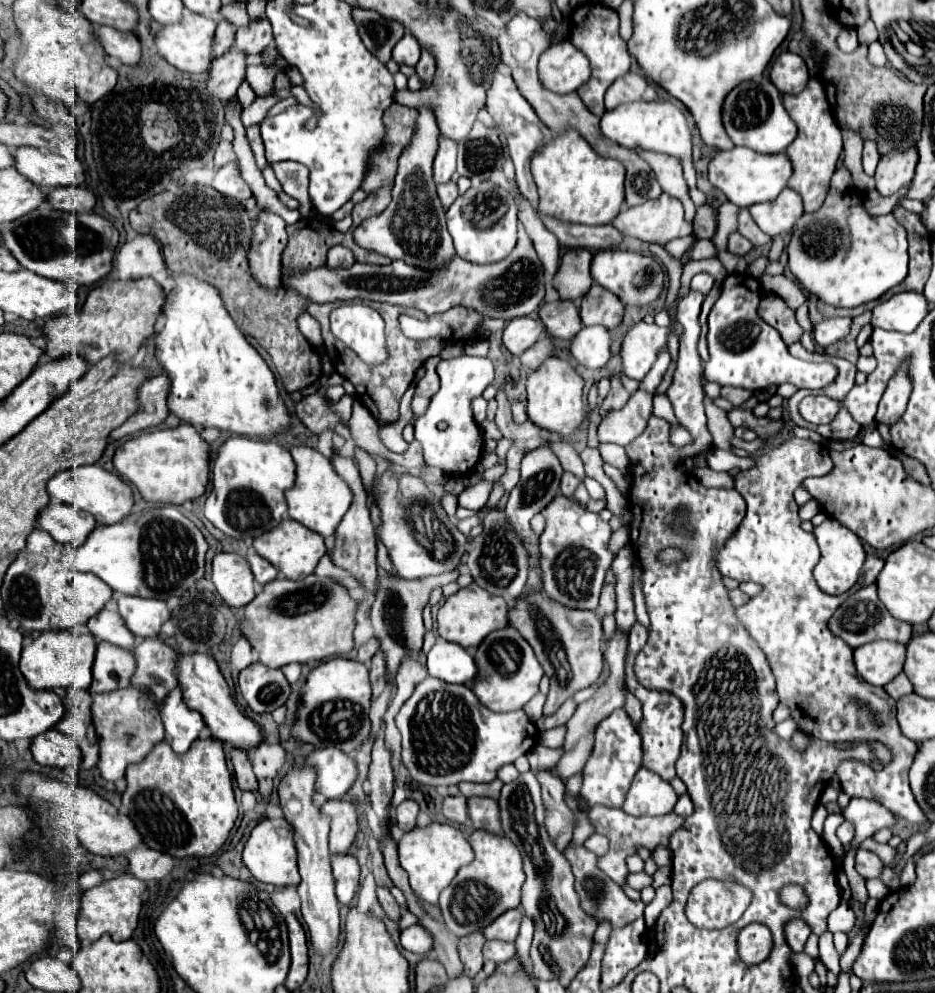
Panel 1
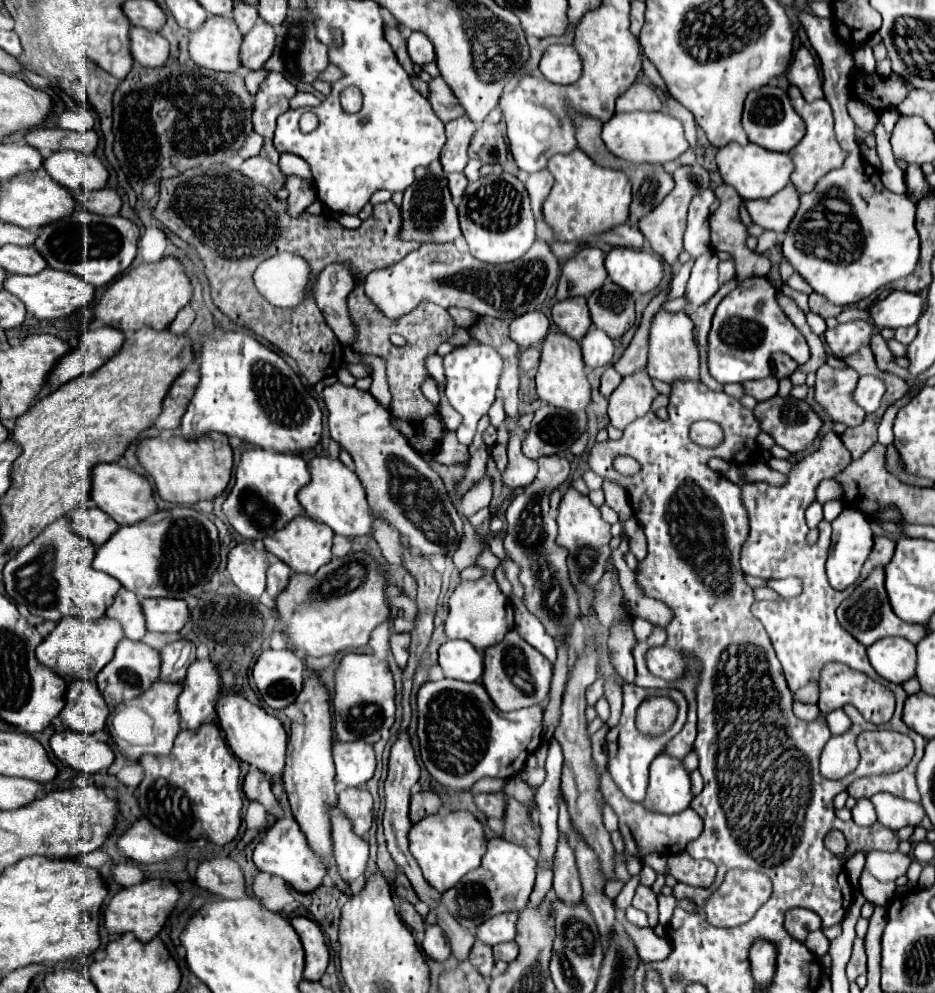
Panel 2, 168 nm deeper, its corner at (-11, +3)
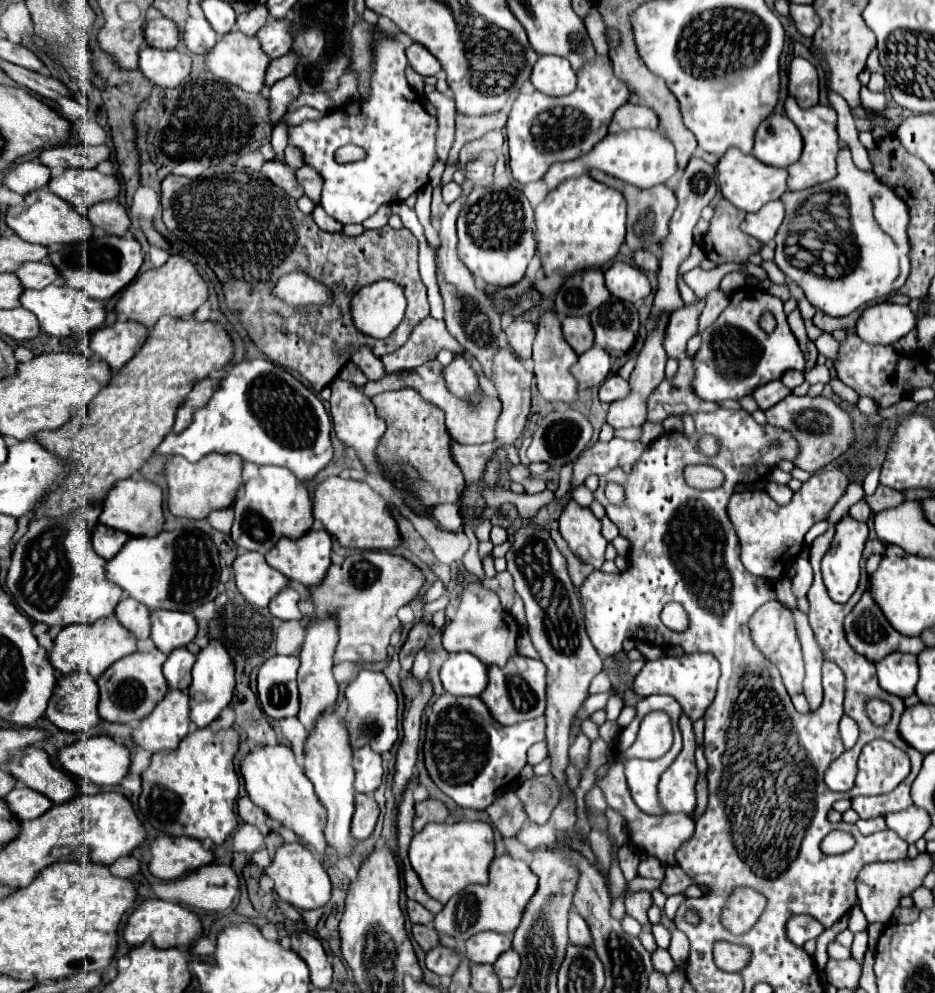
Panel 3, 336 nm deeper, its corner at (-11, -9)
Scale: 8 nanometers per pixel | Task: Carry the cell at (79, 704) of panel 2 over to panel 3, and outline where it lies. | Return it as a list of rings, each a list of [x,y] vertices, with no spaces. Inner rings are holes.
[[[88,672],[60,676],[46,718],[64,732],[88,732],[100,724],[98,684]]]

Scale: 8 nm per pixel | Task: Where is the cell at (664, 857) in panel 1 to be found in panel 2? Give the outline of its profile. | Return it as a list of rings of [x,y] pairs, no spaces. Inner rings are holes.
[[[658,895],[658,922],[662,926],[667,926],[672,918],[674,908],[678,906],[679,901],[671,895]]]

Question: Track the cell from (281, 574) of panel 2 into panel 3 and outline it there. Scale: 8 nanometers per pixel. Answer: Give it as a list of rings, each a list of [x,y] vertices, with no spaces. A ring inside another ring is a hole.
[[[286,586],[270,600],[268,610],[280,620],[300,620],[302,614],[298,610],[298,592],[292,586]]]

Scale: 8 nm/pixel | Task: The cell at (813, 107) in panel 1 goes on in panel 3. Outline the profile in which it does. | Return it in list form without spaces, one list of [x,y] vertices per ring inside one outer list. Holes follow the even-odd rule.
[[[792,96],[786,100],[786,116],[796,124],[796,128],[802,132],[804,138],[804,150],[798,162],[788,166],[788,188],[790,190],[804,190],[812,188],[816,184],[828,182],[836,176],[836,152],[838,152],[838,132],[836,132],[836,112],[832,106],[816,104],[808,110],[800,108]]]

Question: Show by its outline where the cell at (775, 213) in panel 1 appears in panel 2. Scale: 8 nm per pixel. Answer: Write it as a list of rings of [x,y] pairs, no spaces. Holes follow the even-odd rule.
[[[788,184],[786,188],[782,188],[778,194],[770,198],[748,200],[746,210],[752,216],[752,220],[764,230],[784,234],[792,216],[796,214],[798,204],[800,204],[800,194],[792,184]]]

